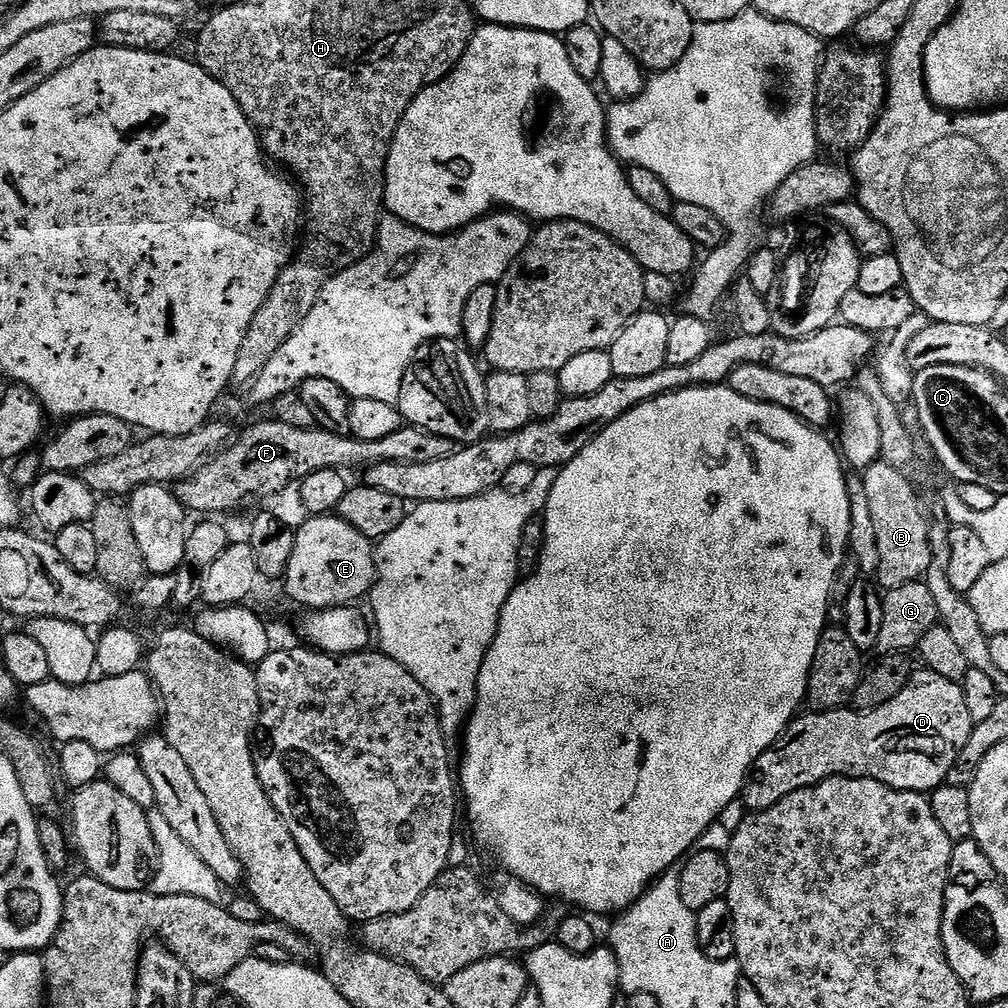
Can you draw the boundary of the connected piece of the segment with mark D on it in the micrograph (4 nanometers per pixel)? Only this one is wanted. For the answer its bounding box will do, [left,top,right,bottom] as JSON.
[742,670,973,813]

